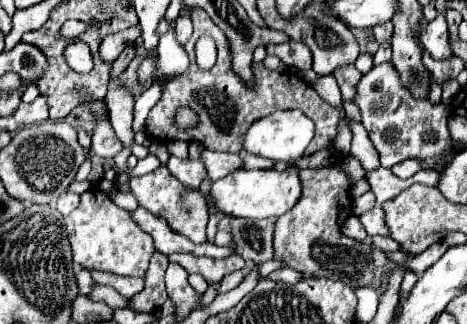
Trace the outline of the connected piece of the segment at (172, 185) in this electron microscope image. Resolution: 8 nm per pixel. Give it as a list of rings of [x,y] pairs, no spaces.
[[[160,166],[160,168],[156,168],[150,174],[144,174],[144,176],[138,176],[138,178],[130,178],[130,190],[138,198],[140,206],[150,210],[154,216],[160,216],[160,218],[168,220],[172,230],[184,234],[194,244],[206,242],[206,224],[208,224],[206,200],[202,198],[202,194],[198,190],[186,188],[182,182],[178,182],[170,174],[170,170],[166,166]]]

